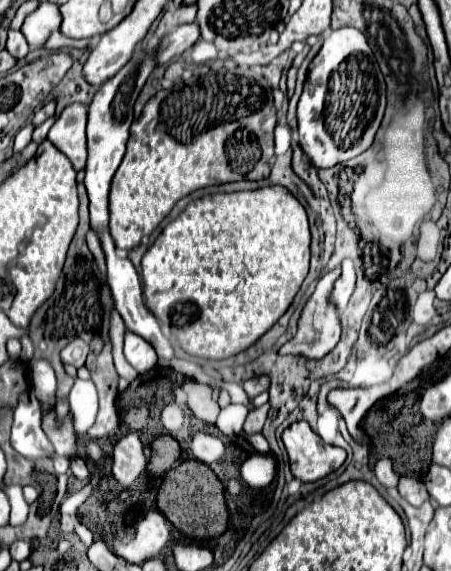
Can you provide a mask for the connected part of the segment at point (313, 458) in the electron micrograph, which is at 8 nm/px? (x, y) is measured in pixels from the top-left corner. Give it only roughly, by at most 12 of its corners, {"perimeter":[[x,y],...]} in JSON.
{"perimeter":[[307,422],[283,432],[291,474],[315,482],[345,462]]}

